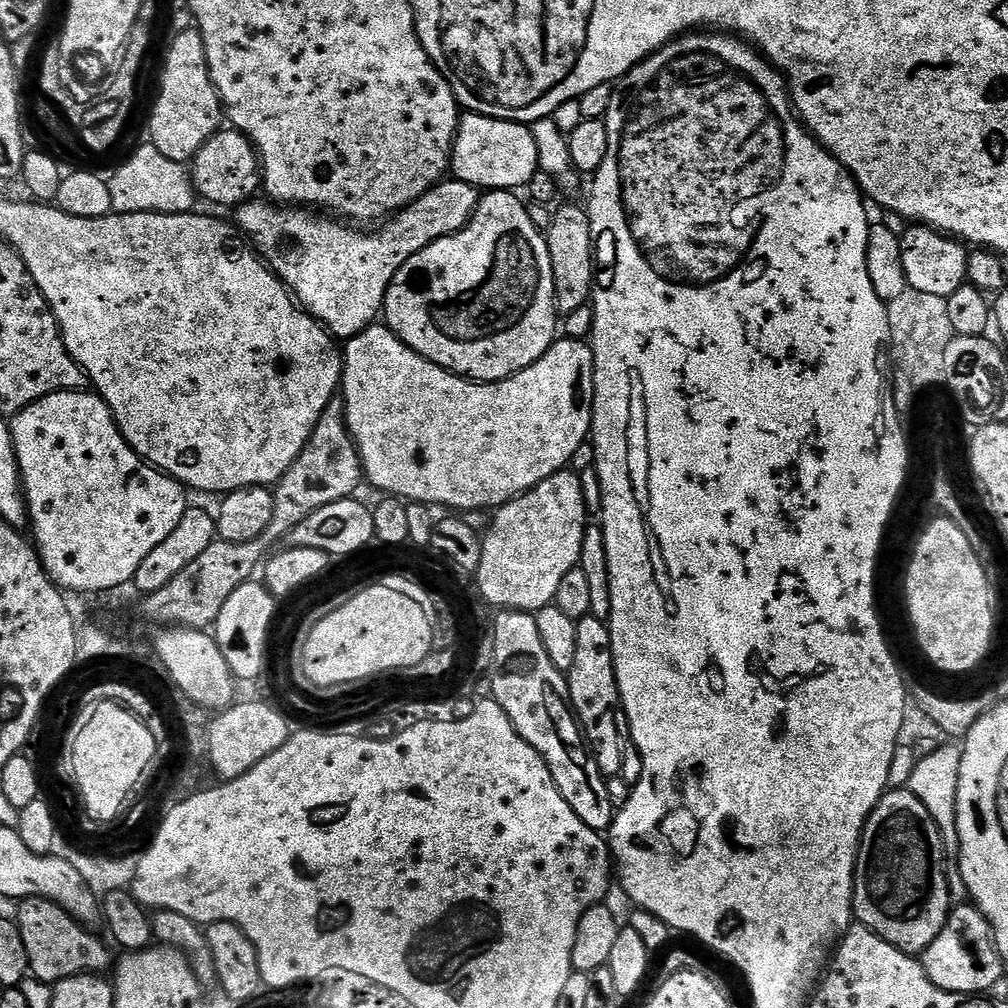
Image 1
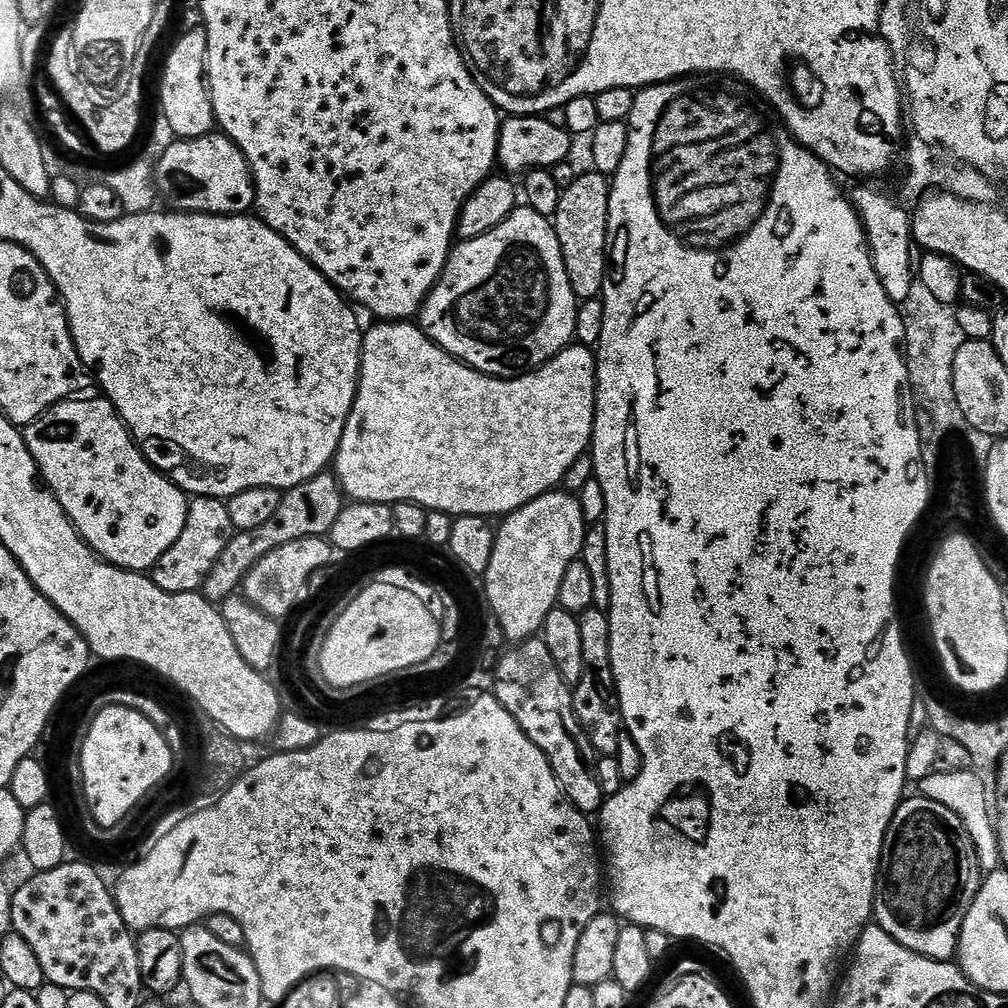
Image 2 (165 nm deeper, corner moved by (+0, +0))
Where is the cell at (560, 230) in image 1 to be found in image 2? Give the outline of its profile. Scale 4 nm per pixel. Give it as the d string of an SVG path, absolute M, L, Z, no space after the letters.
M581 171L576 180L570 182L570 186L562 189L554 217L558 242L562 246L562 258L566 262L566 274L580 302L597 299L603 293L610 267L610 180L601 172L587 171Z

